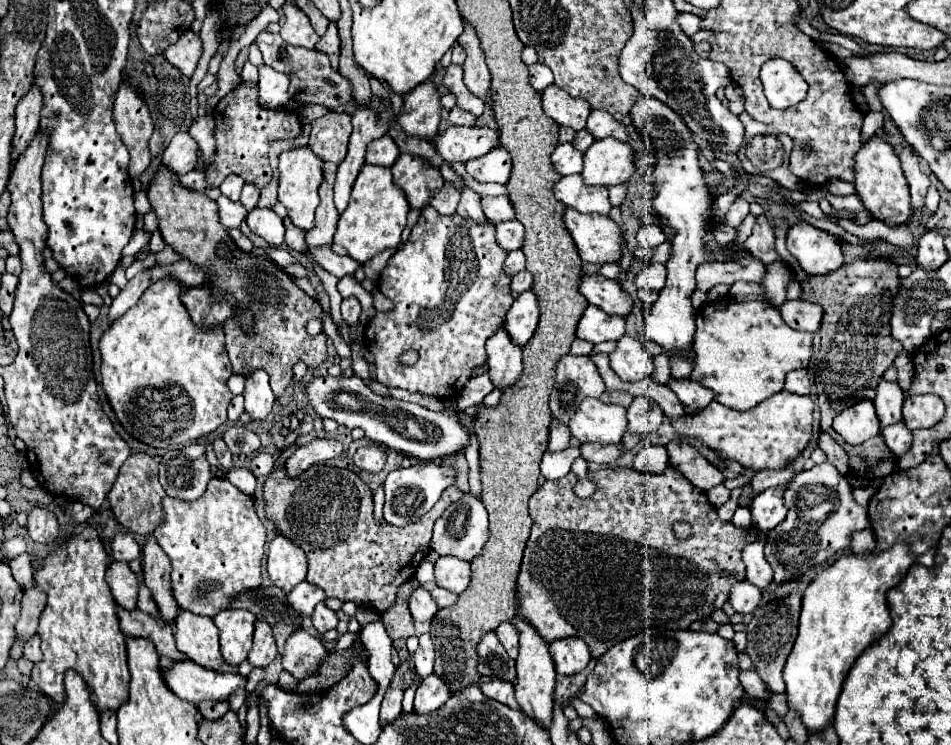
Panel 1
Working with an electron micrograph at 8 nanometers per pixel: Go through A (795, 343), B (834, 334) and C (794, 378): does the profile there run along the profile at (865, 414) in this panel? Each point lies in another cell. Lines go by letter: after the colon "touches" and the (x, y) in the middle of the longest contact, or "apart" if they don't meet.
A: apart
B: touches (849, 406)
C: apart

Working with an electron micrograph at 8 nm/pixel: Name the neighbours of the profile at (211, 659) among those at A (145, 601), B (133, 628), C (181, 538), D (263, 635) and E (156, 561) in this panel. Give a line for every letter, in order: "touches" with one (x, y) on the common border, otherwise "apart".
A: apart
B: touches (176, 645)
C: touches (195, 613)
D: apart
E: touches (176, 616)

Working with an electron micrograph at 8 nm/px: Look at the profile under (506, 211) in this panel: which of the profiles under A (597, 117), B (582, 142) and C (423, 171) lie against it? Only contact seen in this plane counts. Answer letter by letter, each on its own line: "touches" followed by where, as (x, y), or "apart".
A: apart
B: apart
C: apart

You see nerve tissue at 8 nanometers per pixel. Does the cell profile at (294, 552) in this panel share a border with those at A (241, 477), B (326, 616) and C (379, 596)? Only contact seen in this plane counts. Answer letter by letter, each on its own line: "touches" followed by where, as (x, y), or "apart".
A: apart
B: apart
C: touches (299, 547)

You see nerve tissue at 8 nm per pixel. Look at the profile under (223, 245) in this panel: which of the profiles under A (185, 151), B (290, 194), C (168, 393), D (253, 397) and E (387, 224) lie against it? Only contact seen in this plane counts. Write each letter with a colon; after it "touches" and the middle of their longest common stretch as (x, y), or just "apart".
A: touches (170, 169)
B: apart
C: touches (227, 352)
D: touches (268, 380)
E: apart

